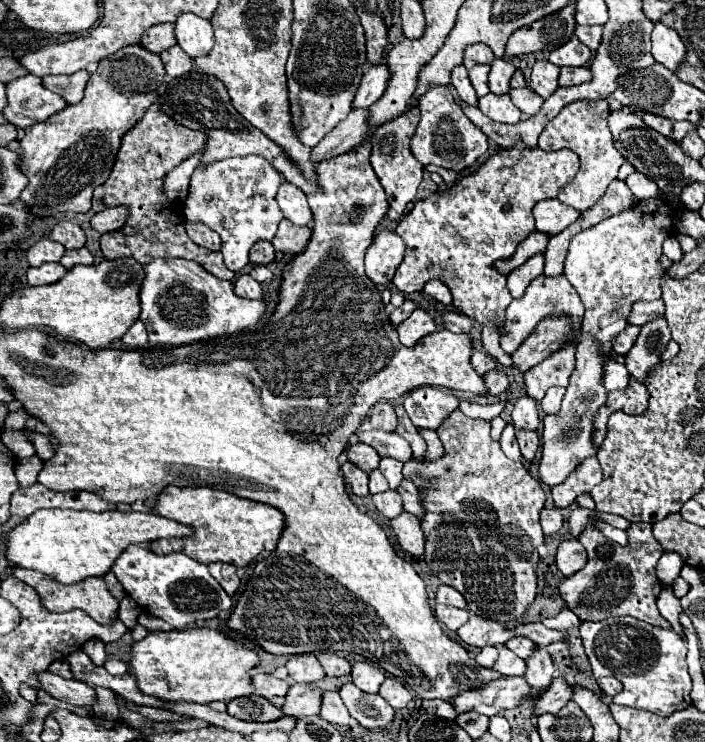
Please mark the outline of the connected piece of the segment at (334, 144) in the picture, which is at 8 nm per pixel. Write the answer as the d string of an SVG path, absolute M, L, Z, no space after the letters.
M352 109L350 115L344 121L340 121L330 133L326 133L322 141L312 149L310 161L320 163L324 159L342 155L350 151L354 145L358 145L364 139L368 129L366 117L368 117L366 109Z

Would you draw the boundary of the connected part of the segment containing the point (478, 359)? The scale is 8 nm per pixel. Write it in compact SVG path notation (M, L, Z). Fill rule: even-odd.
M474 351L474 355L472 355L472 367L476 369L478 375L484 375L484 373L496 369L496 361L494 361L488 353L478 353L478 351Z

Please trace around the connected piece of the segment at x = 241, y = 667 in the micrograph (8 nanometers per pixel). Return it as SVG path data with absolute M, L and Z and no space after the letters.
M186 629L186 631L150 631L144 639L132 643L128 673L136 677L138 689L144 695L160 701L190 701L212 703L250 695L248 671L258 663L254 649L248 649L216 629Z

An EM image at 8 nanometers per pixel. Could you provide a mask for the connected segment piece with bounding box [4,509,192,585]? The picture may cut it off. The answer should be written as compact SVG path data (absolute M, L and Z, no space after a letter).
M38 509L6 535L4 545L6 545L6 559L12 567L32 569L52 577L56 583L68 585L68 583L78 583L86 577L102 577L106 571L110 571L116 557L132 543L150 543L160 537L184 537L190 533L192 533L190 527L152 513L120 513L120 511L90 513L90 511L72 511L72 509Z

